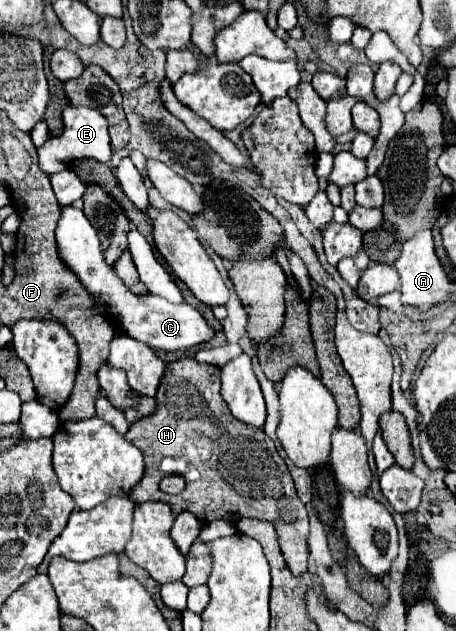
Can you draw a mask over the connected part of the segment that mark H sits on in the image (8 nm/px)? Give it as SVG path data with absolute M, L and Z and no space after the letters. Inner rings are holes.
M187 357L167 363L155 395L157 409L137 419L125 435L145 457L145 475L129 497L133 503L165 501L175 515L189 511L203 523L215 519L237 523L243 517L271 521L289 571L303 575L309 567L309 519L295 493L291 473L263 429L243 425L231 415L219 387L219 367L215 365ZM167 475L185 477L187 489L179 495L163 493L159 481Z

